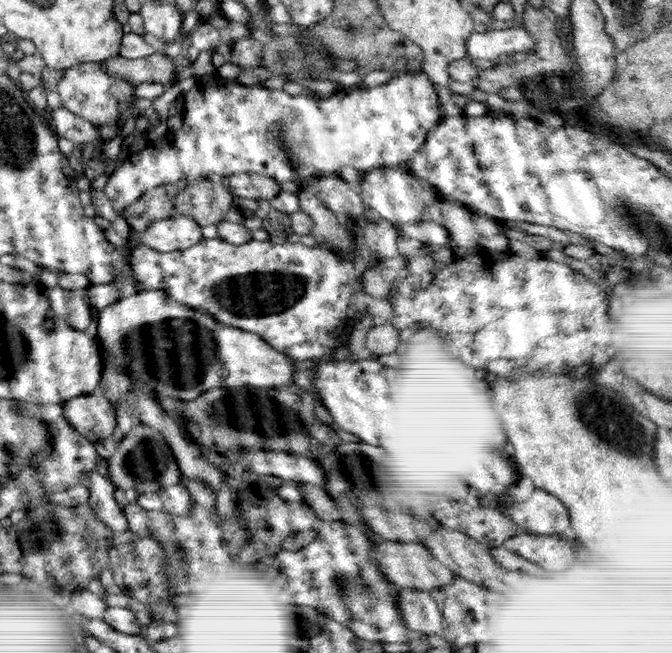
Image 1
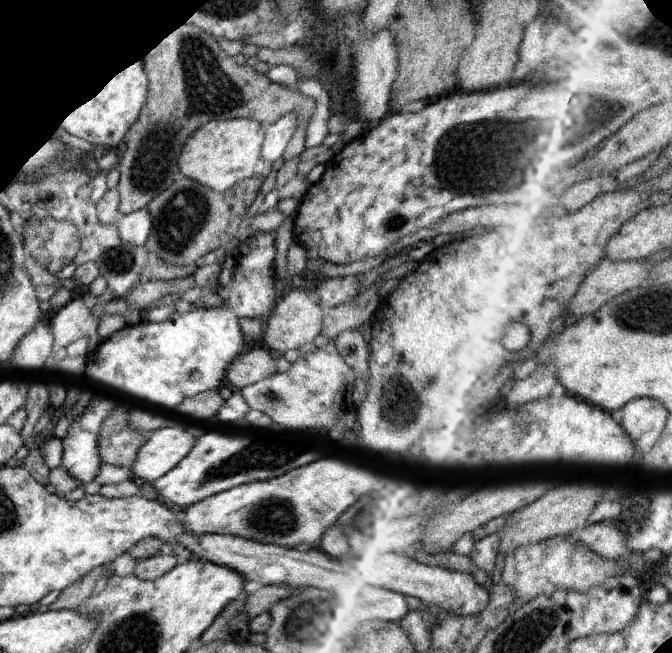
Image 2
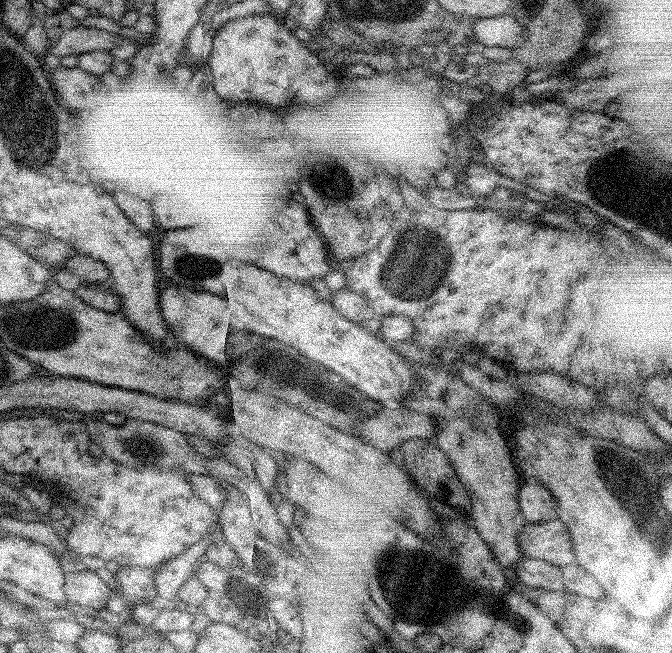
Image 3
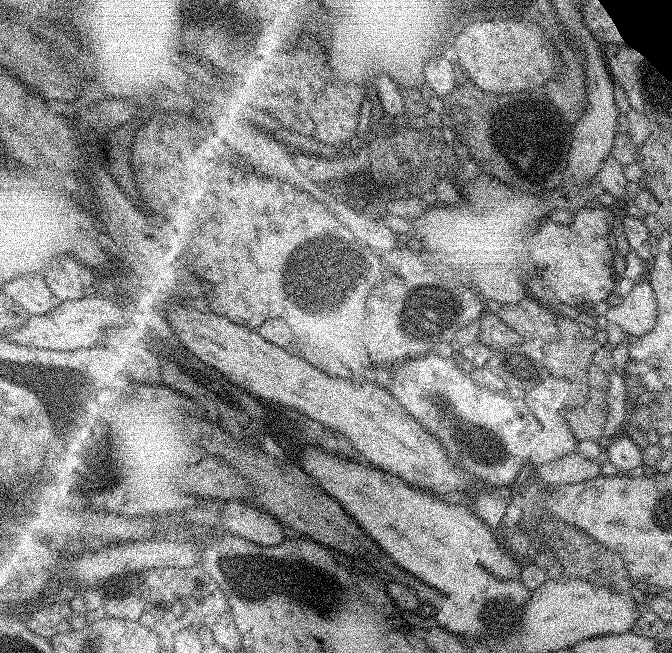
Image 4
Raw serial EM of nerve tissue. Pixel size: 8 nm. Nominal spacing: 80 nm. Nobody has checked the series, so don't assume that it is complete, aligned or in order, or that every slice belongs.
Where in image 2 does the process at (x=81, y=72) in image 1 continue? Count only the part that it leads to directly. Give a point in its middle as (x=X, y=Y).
(x=0, y=403)

